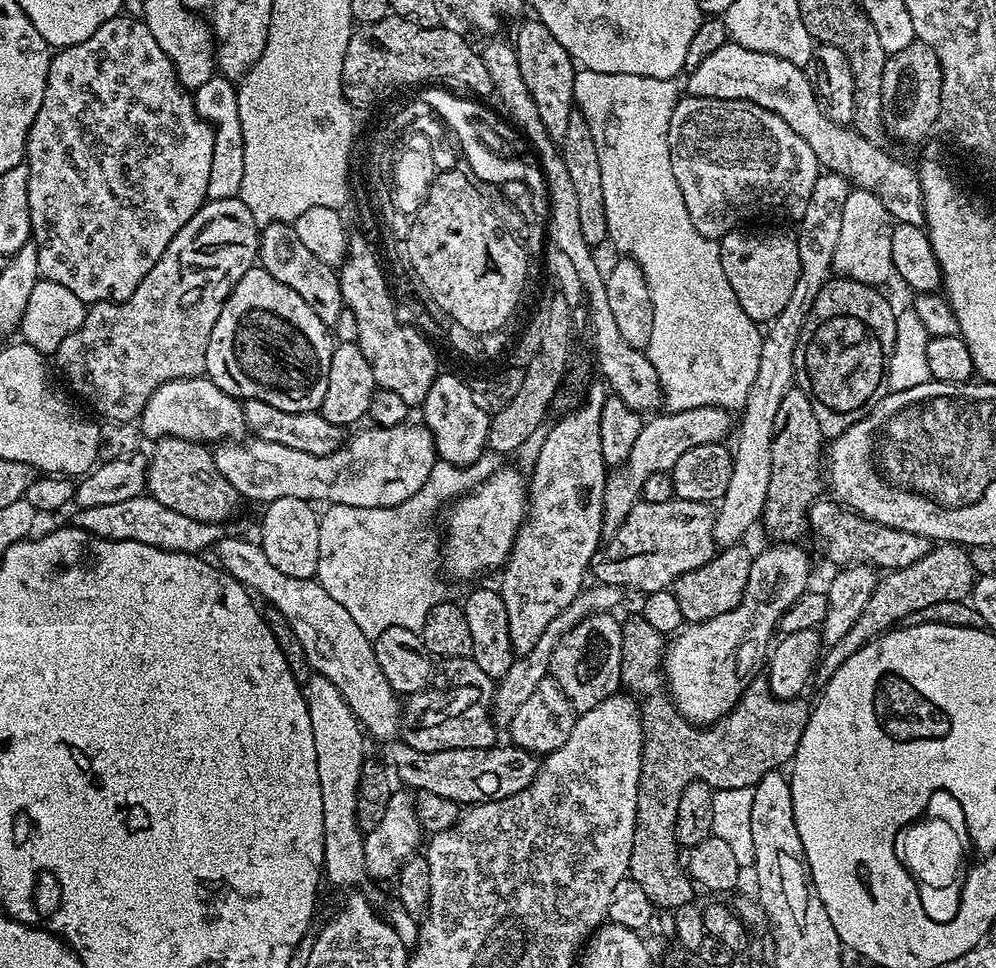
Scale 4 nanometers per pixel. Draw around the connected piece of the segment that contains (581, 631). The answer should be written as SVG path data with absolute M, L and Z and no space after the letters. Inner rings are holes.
M595 612L593 616L582 618L582 622L578 622L578 626L574 626L574 630L570 630L558 642L552 655L551 679L556 680L558 686L562 686L562 694L566 694L577 713L594 710L594 706L606 702L606 698L617 695L621 687L619 671L622 665L622 630L621 621L614 617L612 612Z

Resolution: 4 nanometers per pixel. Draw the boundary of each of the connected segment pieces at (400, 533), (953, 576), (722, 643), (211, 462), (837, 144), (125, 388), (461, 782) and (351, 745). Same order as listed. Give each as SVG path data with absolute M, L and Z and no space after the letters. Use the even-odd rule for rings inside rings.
M488 450L483 456L477 458L473 464L457 466L447 464L442 459L437 459L434 470L430 470L430 478L426 478L426 486L418 490L406 502L402 502L393 508L367 508L366 506L346 506L345 504L329 504L319 513L318 535L319 551L318 566L315 579L339 602L354 623L362 629L362 634L374 638L382 634L382 630L390 630L390 626L402 626L406 630L421 632L426 618L434 606L445 599L444 584L436 571L442 568L442 548L432 537L428 529L428 523L436 516L436 511L447 500L455 501L457 498L473 491L477 485L488 479L493 472L497 471L497 453Z
M947 542L935 545L926 556L920 558L911 566L891 569L888 573L881 575L877 582L874 594L866 603L865 609L858 615L854 626L846 631L838 642L827 645L816 664L814 673L815 683L823 686L834 678L834 670L850 658L869 640L875 640L877 636L889 631L893 626L907 621L910 614L918 610L926 610L926 606L934 606L934 602L950 602L951 600L967 601L972 595L973 584L976 573L971 564L970 555L961 545L949 544Z
M776 542L771 546L773 548L764 548L753 555L750 578L746 578L746 594L742 594L742 602L734 606L734 610L718 614L718 618L710 618L706 622L688 624L667 641L663 651L664 682L676 708L691 724L714 724L732 711L732 707L744 695L746 687L745 677L740 677L740 667L743 664L753 664L756 670L765 667L774 640L772 630L774 632L777 629L784 612L809 591L808 579L812 576L812 564L807 554L799 548L801 545L796 542Z
M166 436L155 441L153 448L156 449L150 452L148 461L147 495L200 523L223 525L235 514L242 498L234 486L222 478L215 455L207 452L203 443Z
M729 42L718 46L718 50L714 50L714 54L708 55L703 62L698 62L698 66L691 69L687 76L687 95L718 98L719 100L745 100L778 114L778 118L782 118L782 122L786 122L786 126L790 126L790 130L794 130L794 134L798 134L798 138L802 138L808 143L810 150L814 150L817 165L821 169L837 172L839 176L848 179L849 185L865 188L868 192L875 194L878 202L882 202L882 206L886 206L886 210L895 223L909 224L910 226L924 224L924 195L920 185L919 171L913 165L911 168L910 165L895 160L887 152L887 147L862 138L856 132L855 127L835 124L824 113L824 105L821 104L816 91L812 89L812 83L808 80L808 73L801 65L790 62L786 58L778 58L774 54L762 54L758 50L746 50L742 46Z
M239 196L208 200L198 210L198 214L194 214L194 218L190 218L190 222L186 222L186 226L182 226L182 230L178 230L178 234L174 234L170 246L166 246L166 250L162 254L162 258L158 258L154 270L150 270L150 274L146 274L146 278L142 278L138 290L134 290L134 294L130 294L130 298L119 302L94 304L85 311L82 326L78 326L78 330L74 330L74 334L68 334L66 338L62 338L62 346L58 346L58 350L54 354L54 364L56 360L57 366L60 367L61 374L68 379L69 386L72 387L98 415L104 416L100 418L103 418L105 421L139 421L140 415L143 414L144 408L150 402L152 395L166 382L170 382L171 380L189 380L195 376L205 375L206 346L210 342L210 330L214 330L214 322L218 322L218 314L222 314L222 306L226 302L228 295L234 290L236 283L242 278L242 274L249 272L257 263L259 251L260 234L258 225L254 214L250 214L250 210L246 210L246 202L242 202Z
M388 742L383 745L382 760L394 773L395 779L404 783L401 785L405 789L429 792L458 805L471 806L510 798L510 794L518 794L518 790L530 786L540 772L542 760L537 753L515 746L500 747L419 752L403 742Z
M313 673L304 687L307 712L318 757L318 780L322 791L323 873L336 886L350 886L365 877L364 834L357 825L357 788L361 778L365 733L342 698L341 692L324 675Z

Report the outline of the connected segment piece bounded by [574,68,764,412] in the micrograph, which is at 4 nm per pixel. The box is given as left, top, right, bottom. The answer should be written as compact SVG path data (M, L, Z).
M580 68L574 78L574 98L579 112L586 118L586 122L590 122L590 134L594 138L594 147L598 149L598 163L602 166L602 198L606 206L608 240L620 251L620 254L627 254L636 261L644 271L644 277L650 286L650 302L654 306L654 330L650 330L650 342L646 354L654 370L658 370L660 387L664 389L667 407L674 412L694 410L702 406L740 410L743 409L746 398L750 394L750 386L754 386L754 378L758 375L758 360L762 358L764 337L761 325L752 320L750 314L742 310L742 306L738 306L738 298L726 278L726 270L722 270L719 243L698 234L698 230L694 230L694 222L690 222L690 214L686 214L686 202L682 202L682 190L678 190L678 182L674 178L674 166L670 166L670 146L668 145L670 118L674 114L674 106L682 92L681 85L680 88L678 85L676 80L666 78L646 78L638 74L606 74L589 68Z

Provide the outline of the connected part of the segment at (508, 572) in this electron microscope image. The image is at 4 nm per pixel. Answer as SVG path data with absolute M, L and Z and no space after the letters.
M597 382L588 388L584 401L573 412L568 412L552 429L543 433L544 441L536 452L536 460L530 465L532 480L527 485L528 507L526 519L520 525L516 541L502 565L504 577L498 583L502 602L506 602L506 614L510 622L510 642L516 656L524 656L542 638L542 630L574 602L574 598L585 587L584 575L589 575L592 560L601 551L604 531L604 490L610 475L609 465L602 458L602 434L600 419L606 399L606 388Z

